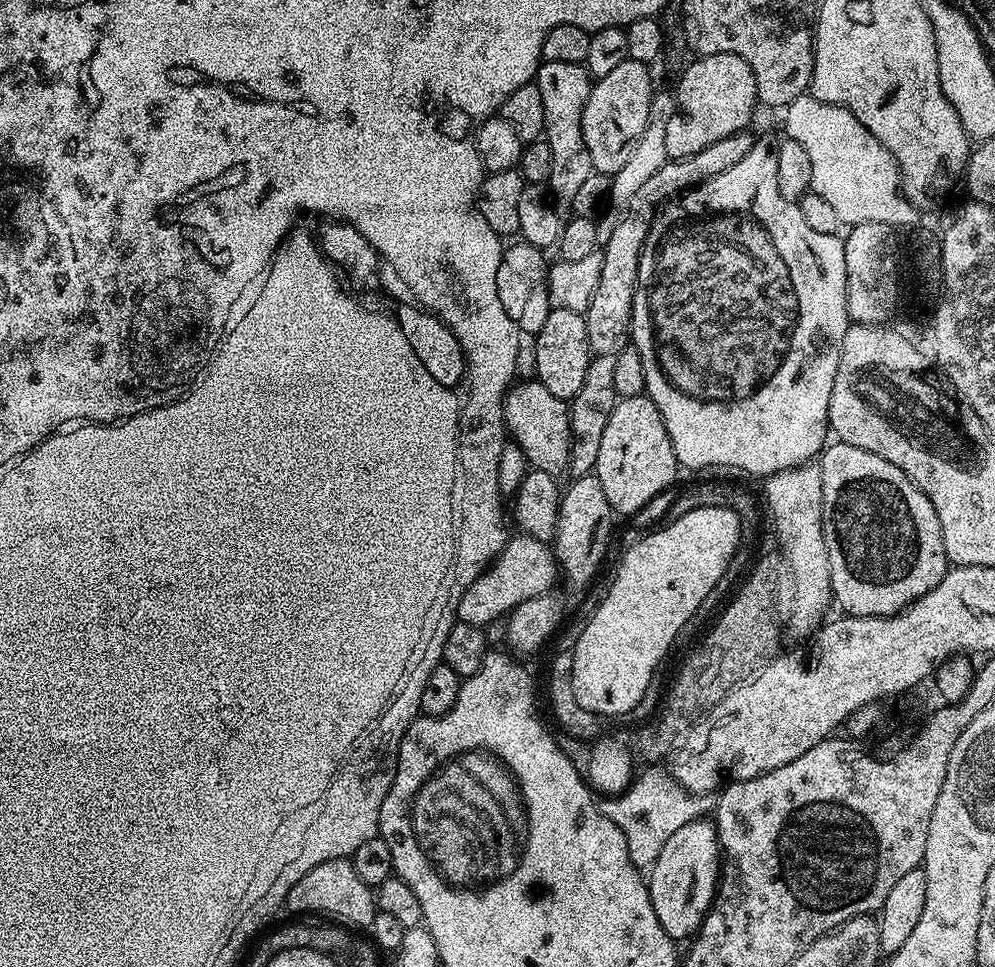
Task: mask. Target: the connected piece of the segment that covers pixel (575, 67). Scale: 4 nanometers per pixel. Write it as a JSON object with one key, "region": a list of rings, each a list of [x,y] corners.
{"region":[[[544,60],[536,69],[534,82],[538,86],[538,94],[542,94],[543,139],[550,146],[550,159],[553,161],[547,187],[557,201],[571,202],[586,178],[594,172],[590,150],[586,150],[586,142],[582,138],[582,110],[586,106],[586,98],[590,98],[594,80],[584,64]]]}

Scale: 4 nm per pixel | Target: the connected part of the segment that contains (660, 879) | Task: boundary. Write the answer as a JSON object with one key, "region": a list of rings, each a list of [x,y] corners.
{"region":[[[697,818],[674,830],[662,854],[653,862],[646,876],[650,902],[662,930],[673,942],[687,941],[696,935],[716,889],[722,867],[720,844],[716,841],[716,825],[711,819]]]}

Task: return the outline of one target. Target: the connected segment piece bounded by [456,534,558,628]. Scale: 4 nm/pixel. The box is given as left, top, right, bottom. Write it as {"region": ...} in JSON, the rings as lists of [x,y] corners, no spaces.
{"region":[[[516,534],[504,545],[504,549],[484,568],[462,594],[456,610],[456,620],[461,624],[473,624],[484,628],[496,619],[507,617],[513,608],[536,595],[547,593],[558,579],[558,567],[553,549],[533,536]]]}

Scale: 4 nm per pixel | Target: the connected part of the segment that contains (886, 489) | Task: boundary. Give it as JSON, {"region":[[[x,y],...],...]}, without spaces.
{"region":[[[839,442],[829,443],[818,463],[832,595],[847,615],[892,616],[942,582],[950,565],[942,542],[938,514],[930,497],[905,472],[886,462],[886,458],[870,454],[870,450],[858,450],[858,446]]]}

